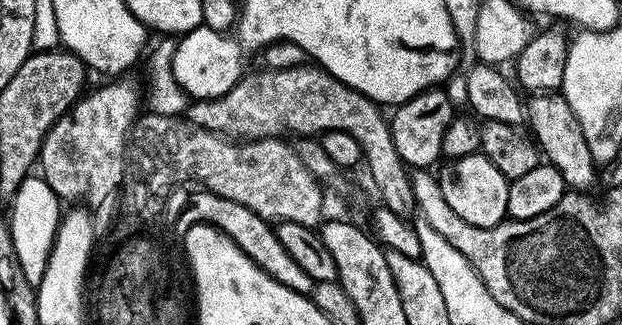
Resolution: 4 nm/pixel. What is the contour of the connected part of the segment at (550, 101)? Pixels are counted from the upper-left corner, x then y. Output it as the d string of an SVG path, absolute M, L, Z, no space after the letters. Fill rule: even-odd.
M553 91L530 97L533 98L530 101L528 98L527 101L527 129L537 142L544 160L560 171L570 190L589 191L598 166L591 155L591 147L587 147L581 121L575 111L571 111L571 103L567 103L564 96Z

